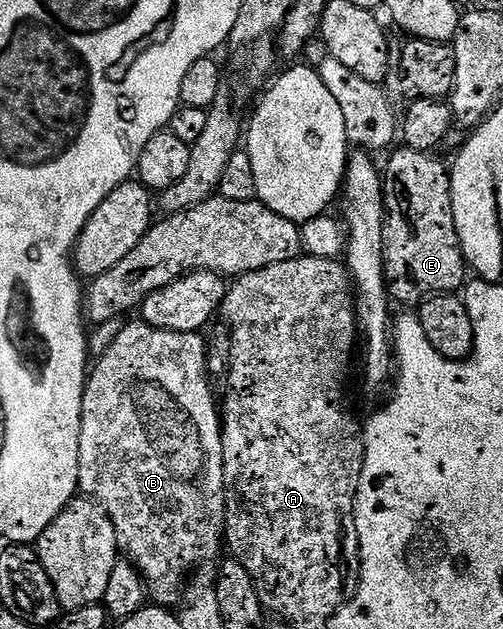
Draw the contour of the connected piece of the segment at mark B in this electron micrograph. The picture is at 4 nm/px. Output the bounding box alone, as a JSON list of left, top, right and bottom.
[79,320,227,608]

